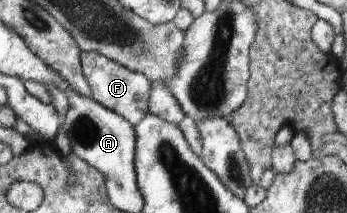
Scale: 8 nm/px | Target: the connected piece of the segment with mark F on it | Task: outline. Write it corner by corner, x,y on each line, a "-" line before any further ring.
98,52
80,54
82,73
91,87
94,99
106,109
117,113
135,126
149,114
149,97
153,82
141,73
131,72
128,68
109,60

